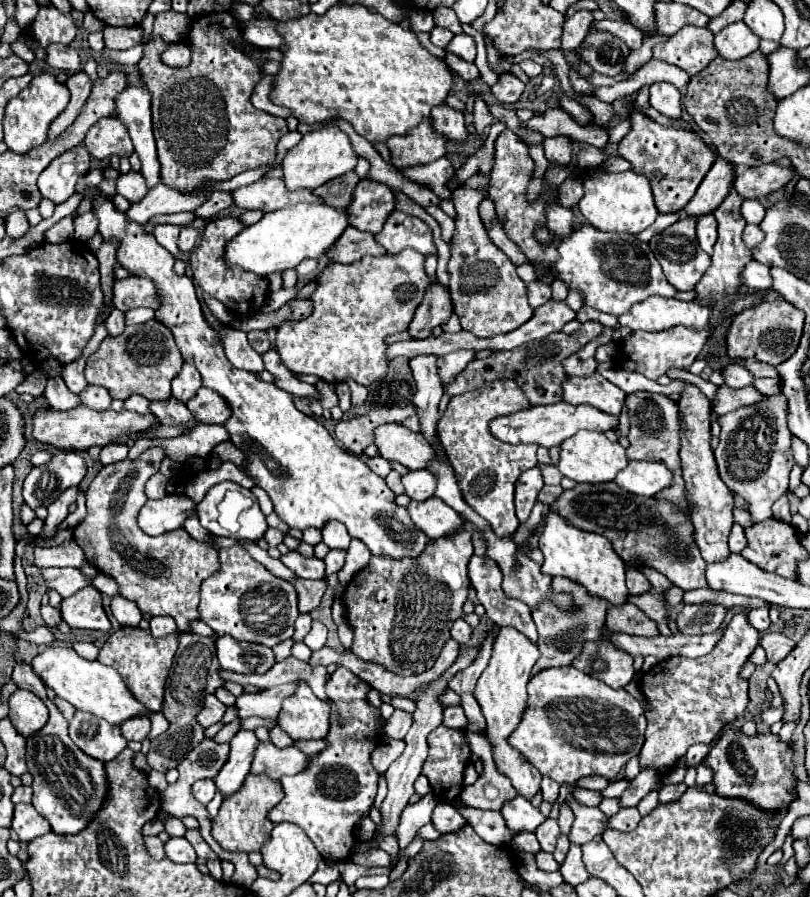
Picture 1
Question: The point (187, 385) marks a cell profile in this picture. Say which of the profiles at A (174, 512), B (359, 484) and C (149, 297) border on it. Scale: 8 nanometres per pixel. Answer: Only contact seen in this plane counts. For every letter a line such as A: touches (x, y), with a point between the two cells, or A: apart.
A: apart
B: touches (195, 369)
C: apart

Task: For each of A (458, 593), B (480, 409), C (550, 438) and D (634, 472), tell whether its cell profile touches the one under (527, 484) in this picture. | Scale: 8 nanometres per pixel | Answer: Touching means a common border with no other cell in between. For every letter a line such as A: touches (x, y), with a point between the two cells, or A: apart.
A: apart
B: touches (514, 491)
C: apart
D: apart

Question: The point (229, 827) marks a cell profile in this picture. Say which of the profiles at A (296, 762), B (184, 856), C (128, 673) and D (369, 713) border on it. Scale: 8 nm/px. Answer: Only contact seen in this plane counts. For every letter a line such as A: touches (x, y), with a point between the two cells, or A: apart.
A: touches (265, 775)
B: apart
C: apart
D: touches (276, 803)

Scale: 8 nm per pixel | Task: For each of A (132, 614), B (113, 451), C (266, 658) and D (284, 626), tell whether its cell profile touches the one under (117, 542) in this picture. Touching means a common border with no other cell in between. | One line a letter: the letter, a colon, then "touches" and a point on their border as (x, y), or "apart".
A: touches (131, 601)
B: touches (114, 463)
C: apart
D: touches (203, 582)

